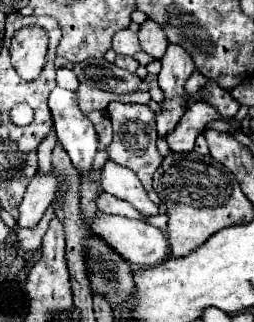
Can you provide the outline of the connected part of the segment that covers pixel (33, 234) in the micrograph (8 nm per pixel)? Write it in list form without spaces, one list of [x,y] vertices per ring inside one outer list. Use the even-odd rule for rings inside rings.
[[[49,205],[49,209],[45,211],[45,215],[37,227],[33,227],[33,229],[21,229],[19,227],[17,229],[17,245],[21,249],[39,249],[43,235],[47,233],[47,227],[49,227],[53,217],[55,217],[55,205]]]

